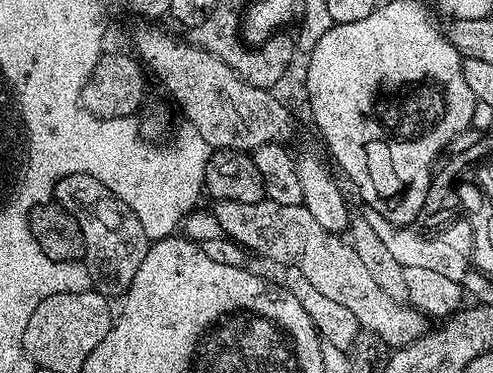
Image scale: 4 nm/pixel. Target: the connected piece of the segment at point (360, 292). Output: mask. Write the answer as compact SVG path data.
M265 198L249 204L218 200L215 201L214 207L216 207L216 224L220 227L217 229L223 235L236 241L241 248L249 253L255 254L257 252L258 255L265 256L266 259L273 260L274 263L280 264L279 266L284 268L302 270L302 274L306 274L307 280L314 285L314 290L326 294L326 298L331 298L334 302L340 303L341 306L346 306L346 310L350 310L350 314L354 314L354 318L358 318L361 329L378 334L378 338L382 338L382 342L386 342L389 349L404 348L429 331L429 317L413 307L412 304L395 300L390 298L390 294L385 294L378 287L378 282L374 282L374 278L370 278L370 273L366 270L365 264L358 258L351 243L344 241L343 244L340 241L343 239L337 233L325 230L314 219L314 214L310 214L310 210L306 210L303 204L282 206L282 202L274 202Z

